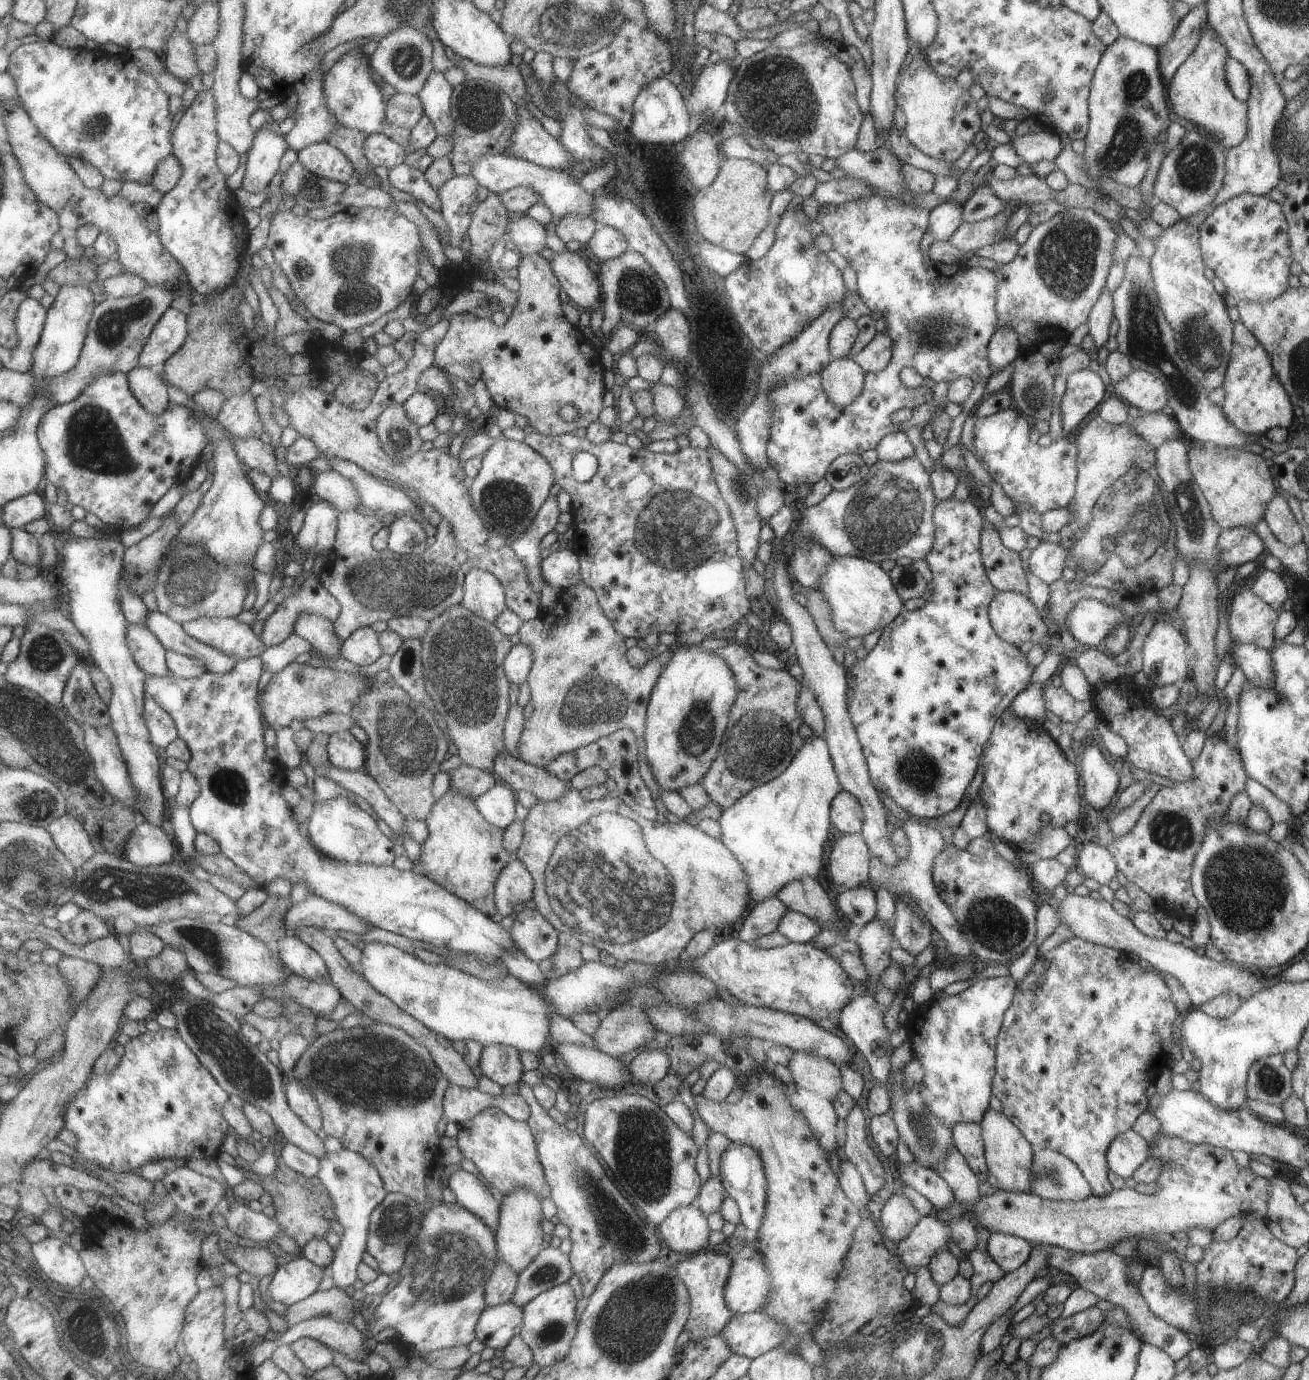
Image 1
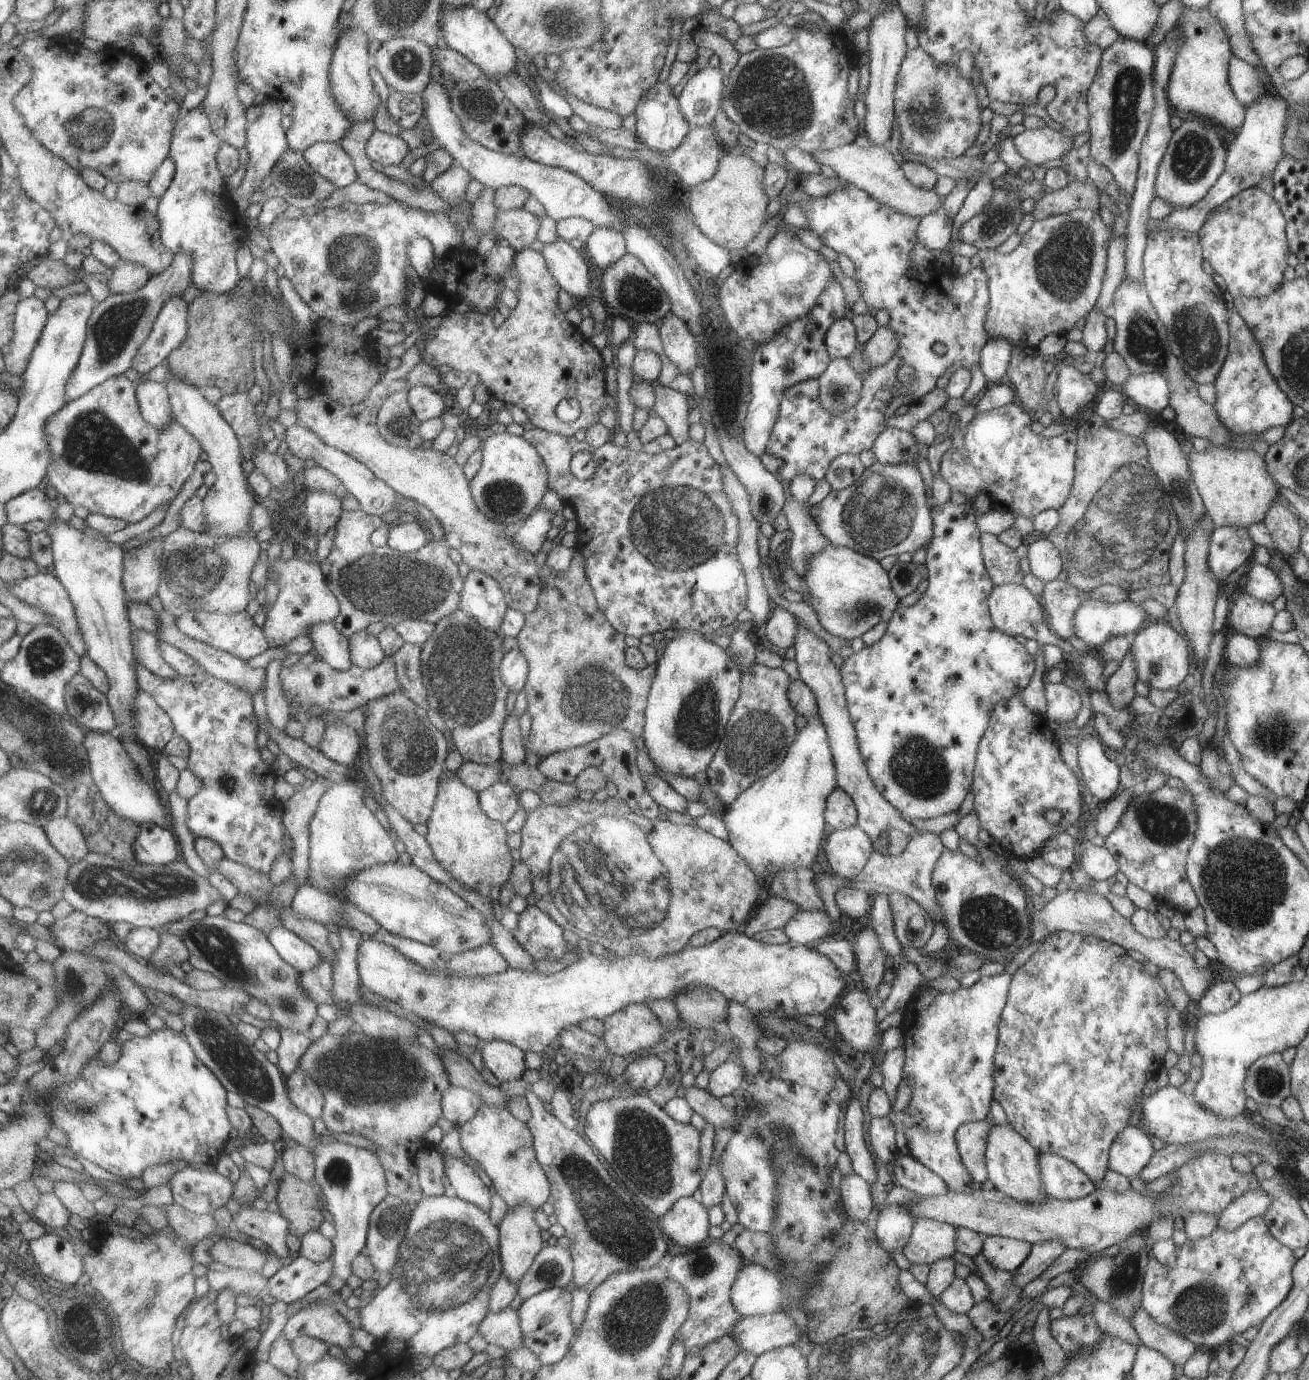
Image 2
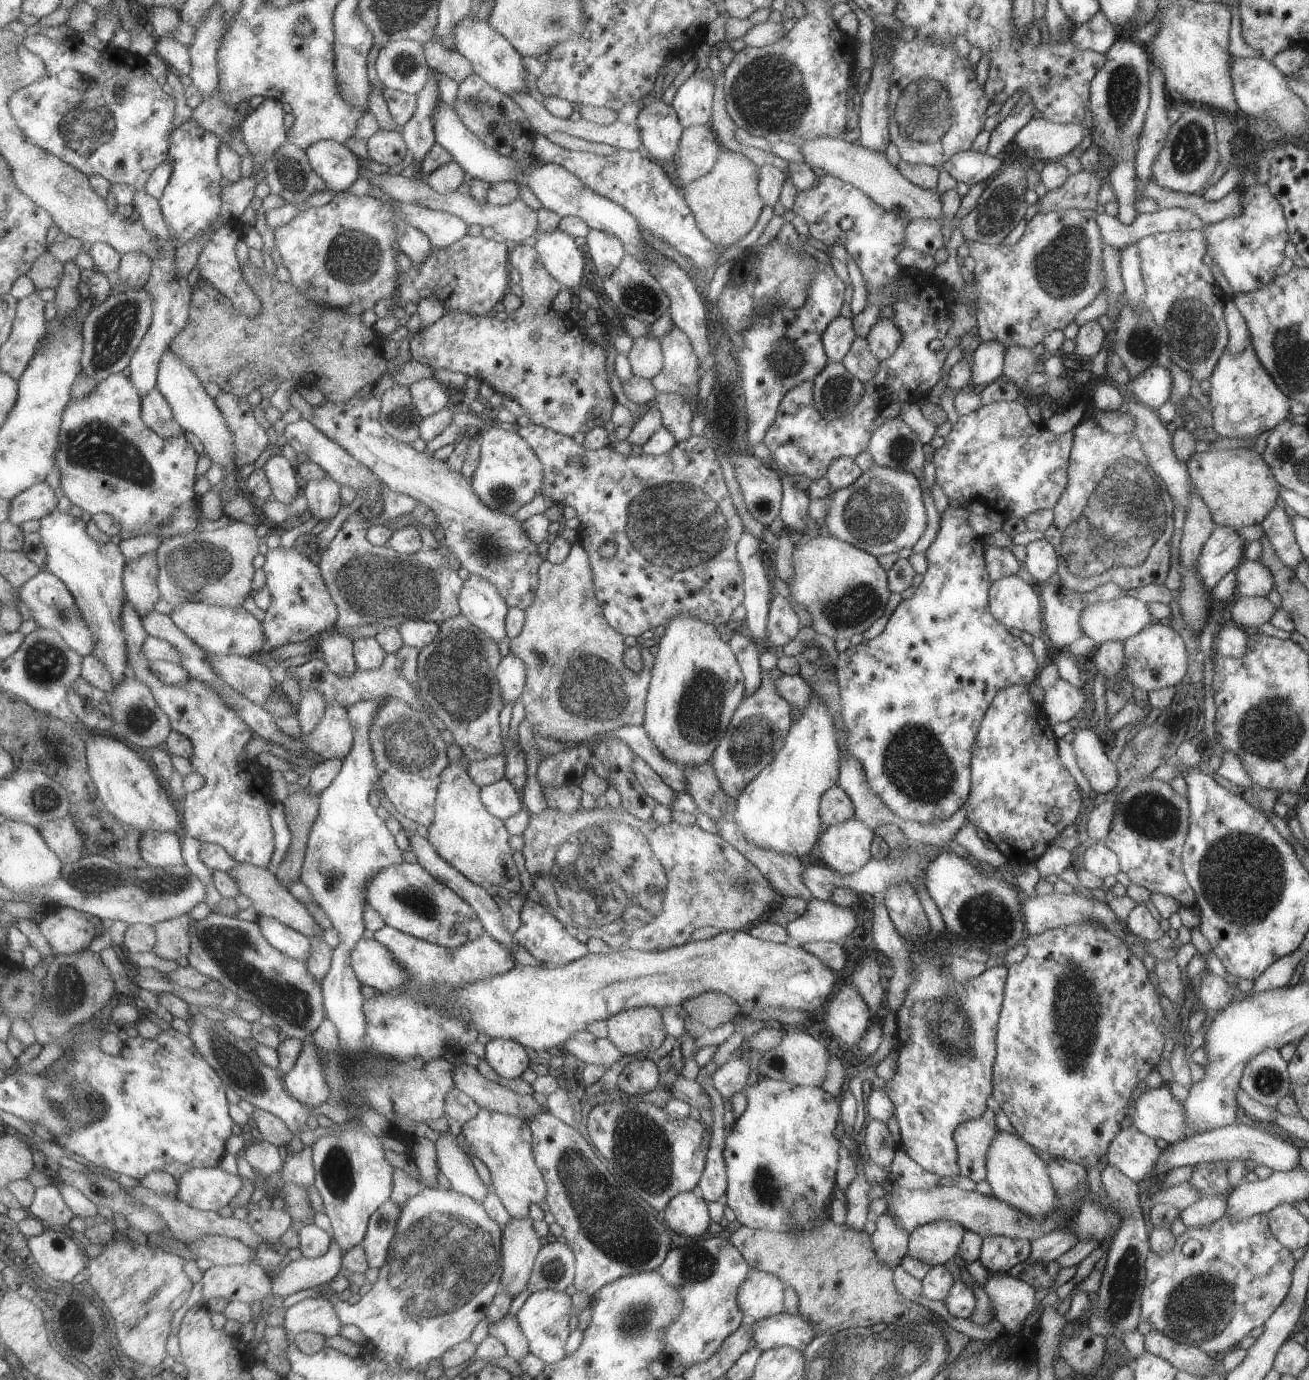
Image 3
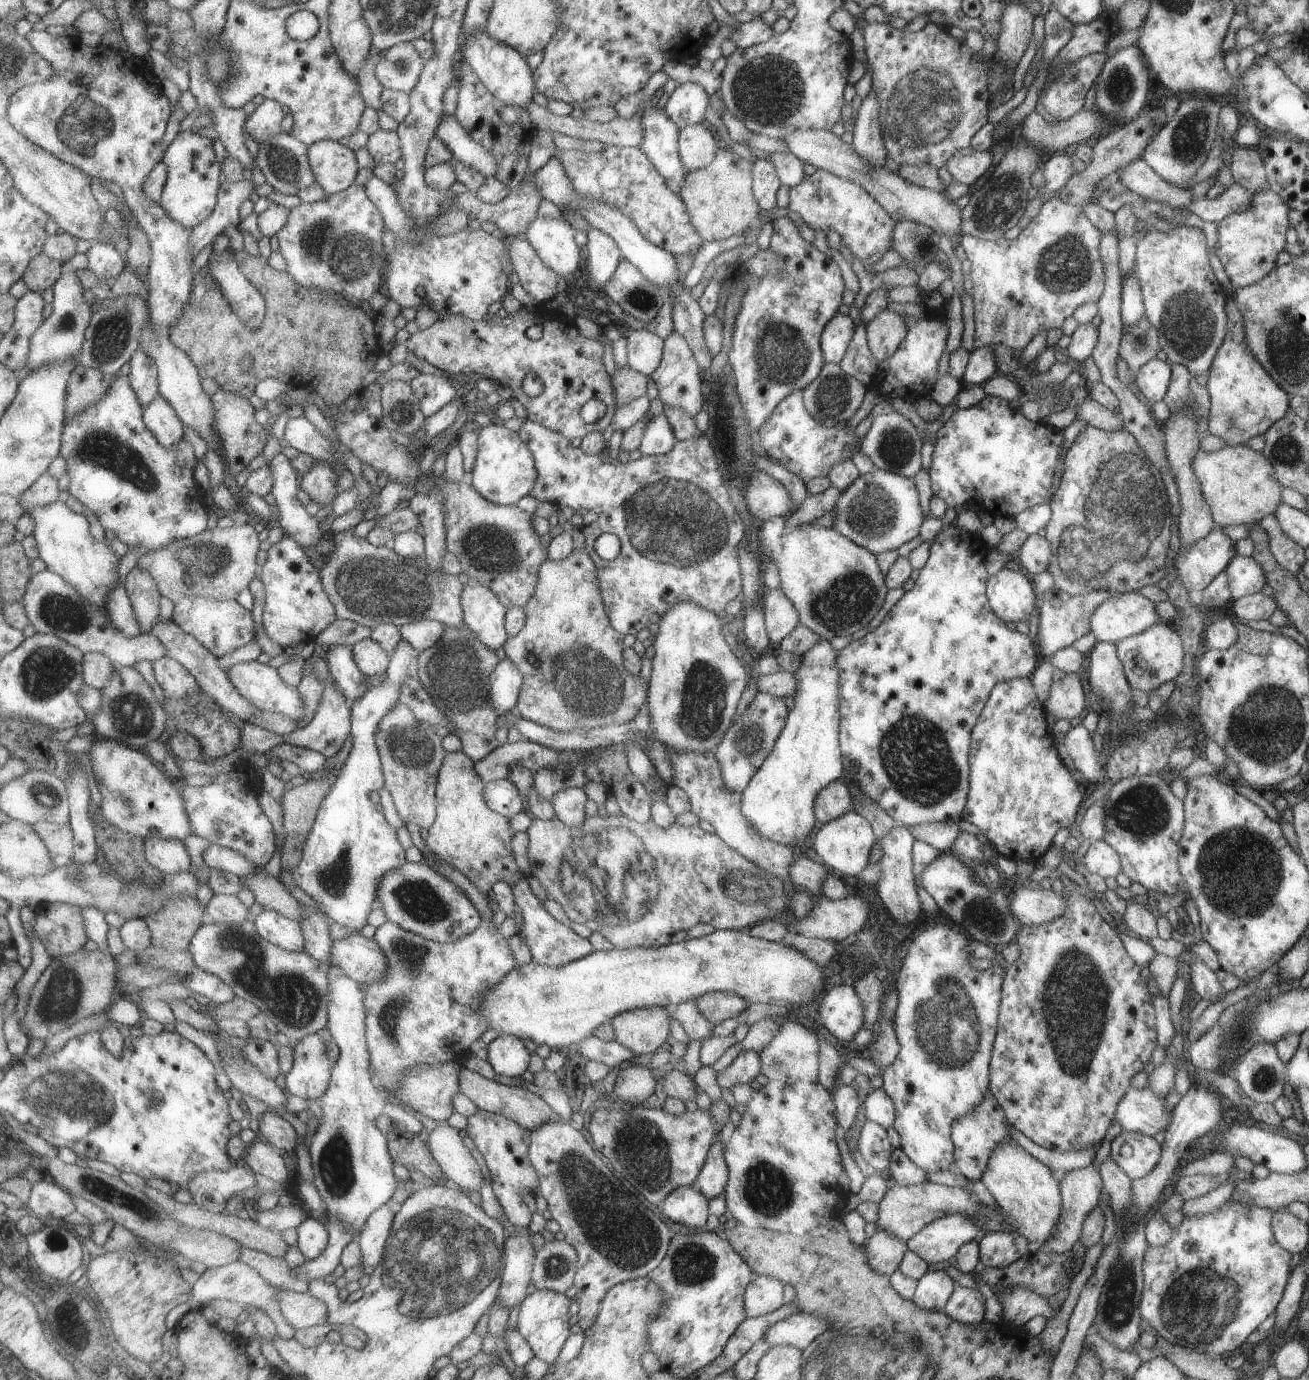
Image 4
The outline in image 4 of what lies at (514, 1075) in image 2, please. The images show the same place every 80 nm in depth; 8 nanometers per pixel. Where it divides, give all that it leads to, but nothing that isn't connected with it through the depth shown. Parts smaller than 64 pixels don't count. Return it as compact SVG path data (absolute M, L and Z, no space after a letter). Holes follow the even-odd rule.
M499 1035L488 1041L488 1062L496 1073L520 1078L529 1070L529 1050L519 1036Z

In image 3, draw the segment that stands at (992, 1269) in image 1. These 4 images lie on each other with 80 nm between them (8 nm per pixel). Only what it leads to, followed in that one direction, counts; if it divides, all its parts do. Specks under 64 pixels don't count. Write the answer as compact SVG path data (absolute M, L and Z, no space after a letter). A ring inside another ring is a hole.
M988 1272L982 1288L993 1307L994 1318L1011 1333L1019 1331L1019 1326L1023 1328L1028 1316L1039 1315L1044 1309L1034 1298L1035 1290L1009 1274Z

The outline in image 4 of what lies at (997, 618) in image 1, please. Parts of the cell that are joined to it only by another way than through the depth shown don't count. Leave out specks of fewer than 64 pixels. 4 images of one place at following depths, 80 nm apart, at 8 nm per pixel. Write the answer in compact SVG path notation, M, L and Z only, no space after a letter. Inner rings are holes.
M1007 568L997 570L985 582L985 594L990 610L1004 622L1029 622L1038 595L1033 584L1021 572Z

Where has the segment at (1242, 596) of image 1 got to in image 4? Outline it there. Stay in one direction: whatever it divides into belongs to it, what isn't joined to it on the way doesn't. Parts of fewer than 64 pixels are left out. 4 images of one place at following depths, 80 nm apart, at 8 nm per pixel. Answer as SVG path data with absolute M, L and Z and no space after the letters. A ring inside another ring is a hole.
M1261 592L1237 598L1231 606L1231 612L1243 624L1249 620L1268 620L1276 609L1275 600Z

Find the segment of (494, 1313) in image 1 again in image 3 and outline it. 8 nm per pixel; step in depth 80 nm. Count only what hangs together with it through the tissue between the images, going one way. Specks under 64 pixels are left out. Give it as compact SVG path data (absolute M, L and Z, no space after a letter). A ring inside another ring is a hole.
M509 1314L497 1322L490 1322L488 1334L495 1337L508 1351L515 1362L523 1360L529 1354L529 1342L523 1333L518 1317Z

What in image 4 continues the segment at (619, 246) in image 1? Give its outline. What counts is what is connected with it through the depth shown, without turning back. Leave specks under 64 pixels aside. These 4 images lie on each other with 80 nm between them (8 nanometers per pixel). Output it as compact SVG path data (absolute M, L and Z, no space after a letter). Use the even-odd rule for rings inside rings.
M592 227L586 234L587 244L582 248L587 251L587 255L584 256L587 264L584 271L588 279L602 288L617 269L622 259L621 252L607 234Z

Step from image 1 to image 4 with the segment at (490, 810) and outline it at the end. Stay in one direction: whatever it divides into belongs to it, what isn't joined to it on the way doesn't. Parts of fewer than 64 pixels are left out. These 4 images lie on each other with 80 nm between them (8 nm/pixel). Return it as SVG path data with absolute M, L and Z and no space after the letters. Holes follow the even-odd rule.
M511 778L486 784L485 801L498 814L513 818L525 808L525 800Z

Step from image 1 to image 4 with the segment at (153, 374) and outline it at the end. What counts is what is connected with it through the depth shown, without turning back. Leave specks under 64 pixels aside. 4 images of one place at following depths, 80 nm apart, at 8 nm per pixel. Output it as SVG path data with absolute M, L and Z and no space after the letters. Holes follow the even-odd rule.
M162 395L157 396L147 408L144 408L143 420L145 428L149 428L165 448L179 446L181 440L184 440L184 423L175 408Z

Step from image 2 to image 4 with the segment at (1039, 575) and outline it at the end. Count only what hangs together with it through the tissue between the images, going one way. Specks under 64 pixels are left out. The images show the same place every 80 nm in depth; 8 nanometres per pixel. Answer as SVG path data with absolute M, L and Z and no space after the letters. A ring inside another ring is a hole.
M1032 533L1021 544L1019 553L1016 555L1016 561L1023 570L1035 575L1046 572L1045 568L1047 568L1051 554L1047 540L1036 533Z

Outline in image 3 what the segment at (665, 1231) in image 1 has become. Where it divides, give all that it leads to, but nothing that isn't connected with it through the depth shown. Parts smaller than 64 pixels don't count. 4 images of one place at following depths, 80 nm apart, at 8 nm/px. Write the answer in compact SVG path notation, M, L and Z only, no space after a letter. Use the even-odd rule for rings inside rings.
M681 1192L671 1198L663 1208L663 1222L667 1228L687 1239L707 1235L707 1226L711 1220L706 1203L692 1192Z

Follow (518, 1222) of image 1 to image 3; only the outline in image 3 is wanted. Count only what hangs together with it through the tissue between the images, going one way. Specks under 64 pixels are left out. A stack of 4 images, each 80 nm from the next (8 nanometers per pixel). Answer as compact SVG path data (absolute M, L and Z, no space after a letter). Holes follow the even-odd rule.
M510 1218L504 1231L503 1288L517 1298L527 1290L532 1266L541 1248L530 1218Z

